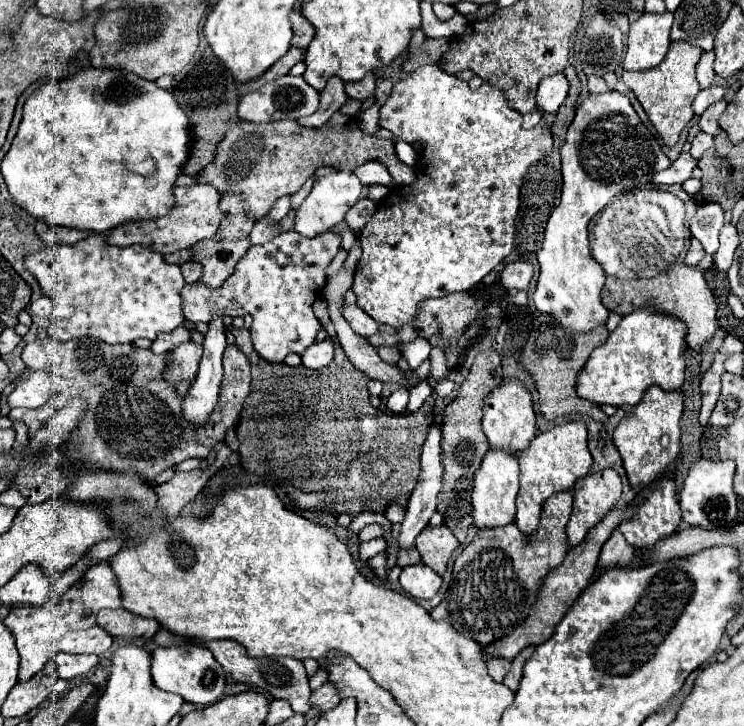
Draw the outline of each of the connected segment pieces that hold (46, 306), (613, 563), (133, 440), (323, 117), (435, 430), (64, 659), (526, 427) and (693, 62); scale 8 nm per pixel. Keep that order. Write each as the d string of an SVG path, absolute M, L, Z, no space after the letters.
M41 295L37 301L31 303L31 313L41 319L47 319L51 315L51 311L53 311L53 303L47 295Z
M613 531L609 541L603 545L599 555L599 567L627 567L635 555L635 549L625 541L625 537L619 531Z
M45 337L27 343L21 359L35 371L55 373L63 379L75 381L87 399L89 409L79 423L75 445L71 447L71 459L95 469L113 469L121 473L139 473L153 483L155 475L173 469L183 459L207 459L211 449L221 443L229 429L233 429L243 411L243 403L249 395L251 373L249 357L235 345L227 345L223 355L223 383L213 413L205 427L195 427L183 417L185 397L177 393L175 385L163 377L169 353L155 355L151 349L139 349L131 345L109 345L93 337L57 341Z
M331 77L327 81L327 87L321 91L321 103L319 109L309 115L309 117L301 117L299 123L305 127L321 127L323 123L327 123L327 119L341 109L341 105L347 101L345 89L343 89L343 81L339 77Z
M431 421L429 435L427 435L427 441L425 441L423 453L421 453L421 475L411 493L407 513L401 523L401 533L399 533L401 549L415 547L417 535L427 527L427 523L435 511L437 493L441 489L441 475L443 475L439 441L441 441L439 425L435 421Z
M57 653L55 655L57 667L59 667L59 677L61 679L71 679L77 675L87 673L99 663L99 655L71 655L71 653Z
M513 377L513 379L503 379L497 387L493 387L483 407L483 433L487 435L491 447L511 449L519 453L529 445L529 441L535 437L537 431L535 431L533 397L523 381Z
M671 43L667 59L661 61L657 67L639 71L639 73L635 73L635 71L623 73L625 85L635 93L637 101L645 109L649 121L659 131L659 135L667 147L673 147L677 143L683 127L693 119L691 103L693 103L695 95L699 93L699 83L695 79L695 67L697 67L701 55L703 55L701 47L693 47L689 43Z

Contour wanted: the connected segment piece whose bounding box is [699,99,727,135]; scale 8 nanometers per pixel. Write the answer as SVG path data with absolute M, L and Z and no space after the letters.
M725 99L713 103L713 105L699 117L699 127L701 127L701 131L705 131L705 133L709 133L709 135L717 135L717 133L721 131L717 119L719 119L719 115L725 111L725 107L727 107L727 101L725 101Z

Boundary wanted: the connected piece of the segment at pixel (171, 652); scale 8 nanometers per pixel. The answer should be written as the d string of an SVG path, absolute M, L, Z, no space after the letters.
M183 643L171 647L157 647L151 655L153 655L151 675L153 683L159 689L183 695L185 701L195 705L211 705L221 699L225 689L225 673L207 647L195 643Z

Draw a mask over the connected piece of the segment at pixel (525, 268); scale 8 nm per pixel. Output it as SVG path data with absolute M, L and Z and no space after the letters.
M515 261L515 263L509 263L503 269L503 273L501 273L501 285L505 289L517 289L517 291L523 289L523 291L527 291L531 277L533 277L531 263Z

